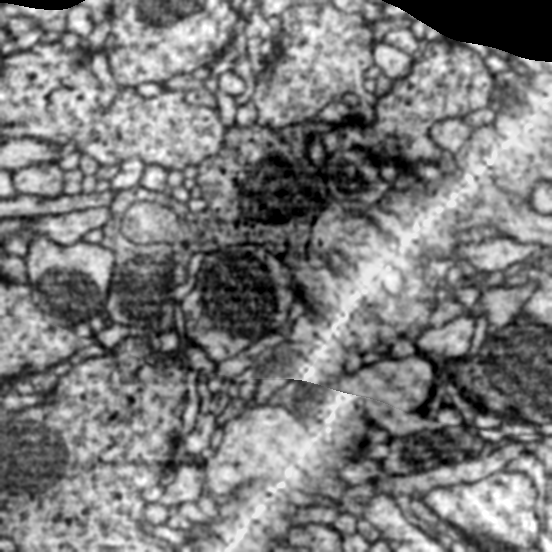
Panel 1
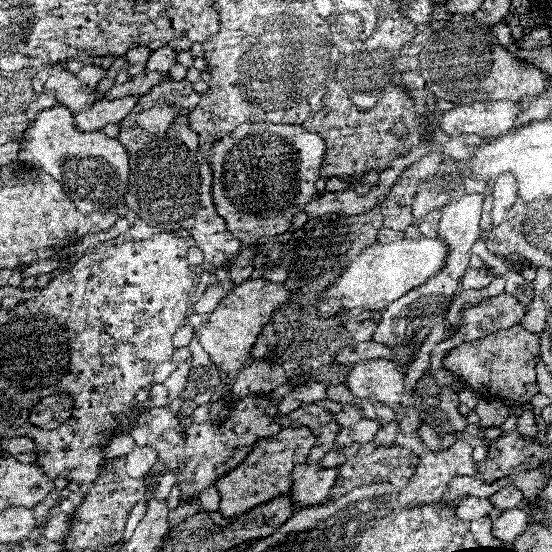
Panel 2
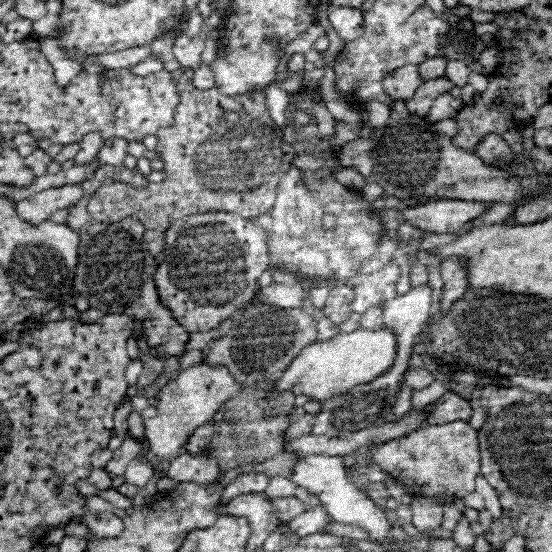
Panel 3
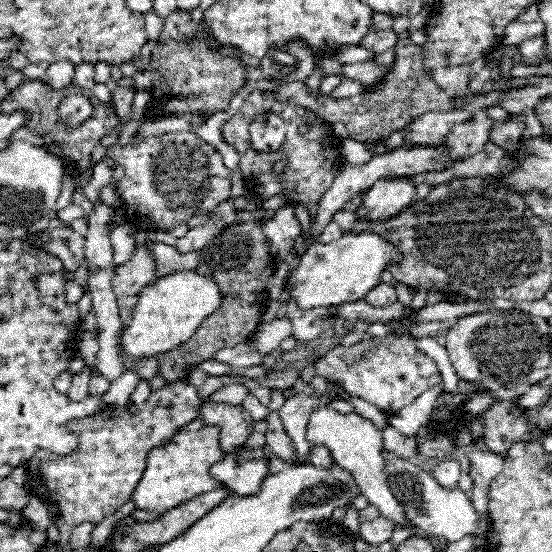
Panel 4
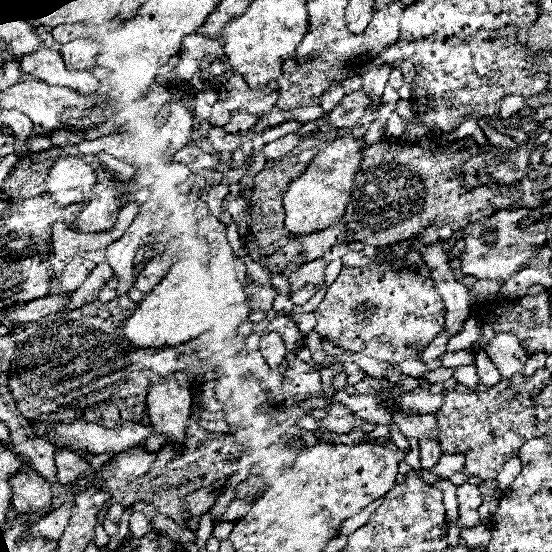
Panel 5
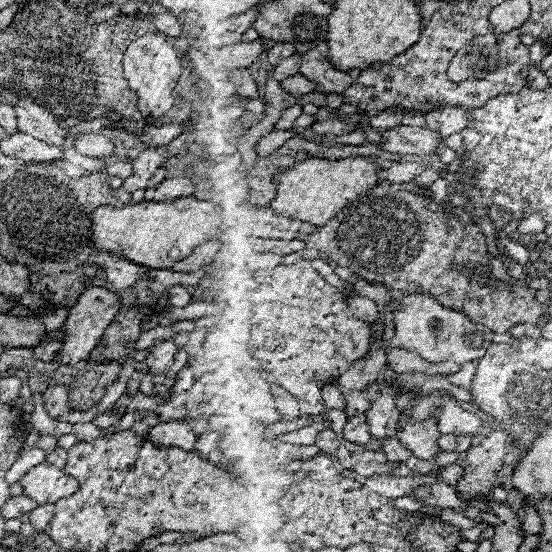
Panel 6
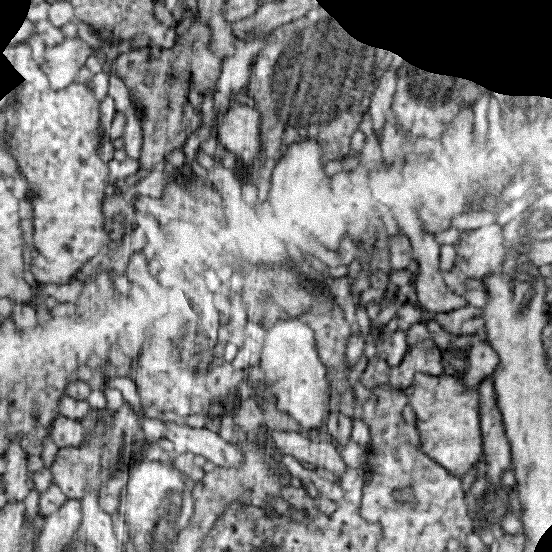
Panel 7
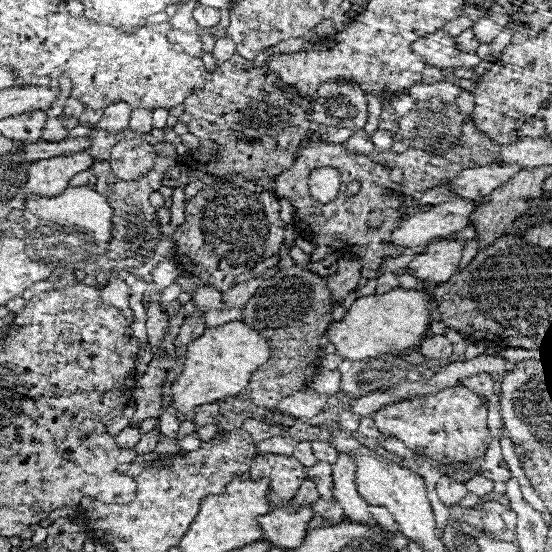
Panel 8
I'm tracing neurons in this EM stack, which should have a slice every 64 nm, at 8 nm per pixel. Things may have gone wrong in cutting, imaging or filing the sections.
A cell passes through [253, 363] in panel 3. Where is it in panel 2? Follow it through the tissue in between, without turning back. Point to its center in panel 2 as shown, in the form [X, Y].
[316, 257]

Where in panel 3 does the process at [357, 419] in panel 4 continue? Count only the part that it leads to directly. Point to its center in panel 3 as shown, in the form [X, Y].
[324, 476]

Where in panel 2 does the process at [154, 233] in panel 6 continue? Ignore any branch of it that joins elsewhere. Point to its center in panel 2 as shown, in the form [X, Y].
[384, 273]

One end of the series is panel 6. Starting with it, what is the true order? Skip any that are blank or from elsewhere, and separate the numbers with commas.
6, 5, 7, 4, 8, 1, 3, 2

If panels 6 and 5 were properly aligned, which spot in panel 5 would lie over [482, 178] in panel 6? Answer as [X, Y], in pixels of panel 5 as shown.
[441, 92]

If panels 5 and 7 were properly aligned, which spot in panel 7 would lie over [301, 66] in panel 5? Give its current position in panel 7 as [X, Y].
[401, 426]

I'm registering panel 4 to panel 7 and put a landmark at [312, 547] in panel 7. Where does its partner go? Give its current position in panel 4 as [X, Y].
[41, 350]

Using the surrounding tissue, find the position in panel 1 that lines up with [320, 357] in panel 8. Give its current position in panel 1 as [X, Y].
[369, 429]

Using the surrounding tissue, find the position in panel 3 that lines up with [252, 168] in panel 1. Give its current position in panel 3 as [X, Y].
[212, 135]

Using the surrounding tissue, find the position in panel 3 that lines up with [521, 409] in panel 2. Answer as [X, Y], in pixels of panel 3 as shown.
[459, 509]

